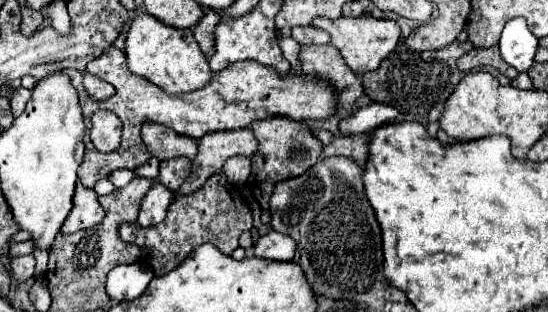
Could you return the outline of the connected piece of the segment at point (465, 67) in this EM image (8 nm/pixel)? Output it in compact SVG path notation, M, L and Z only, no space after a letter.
M496 45L490 47L490 49L472 49L464 57L460 57L456 61L456 65L458 65L458 69L462 73L470 73L472 69L478 69L478 67L484 67L484 65L492 65L494 69L498 69L508 79L514 79L518 75L518 71L514 67L510 67L508 63L504 63L500 59L500 53L498 53L498 47Z

